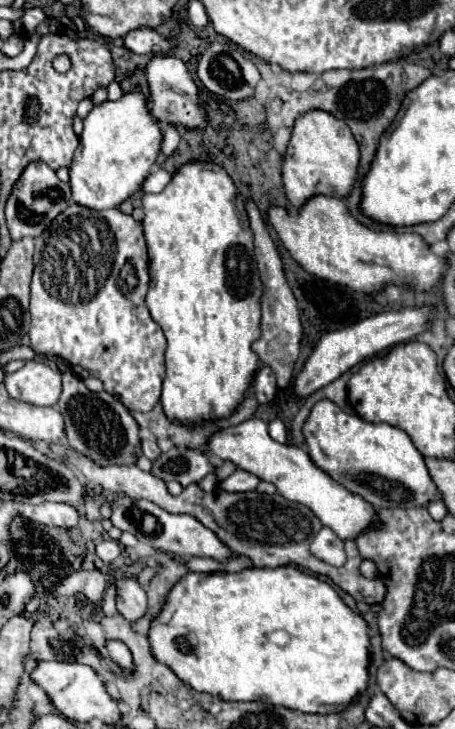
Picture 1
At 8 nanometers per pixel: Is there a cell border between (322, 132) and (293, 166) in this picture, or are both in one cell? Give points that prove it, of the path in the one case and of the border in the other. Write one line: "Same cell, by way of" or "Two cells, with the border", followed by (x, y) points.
Same cell, by way of (307, 153)

